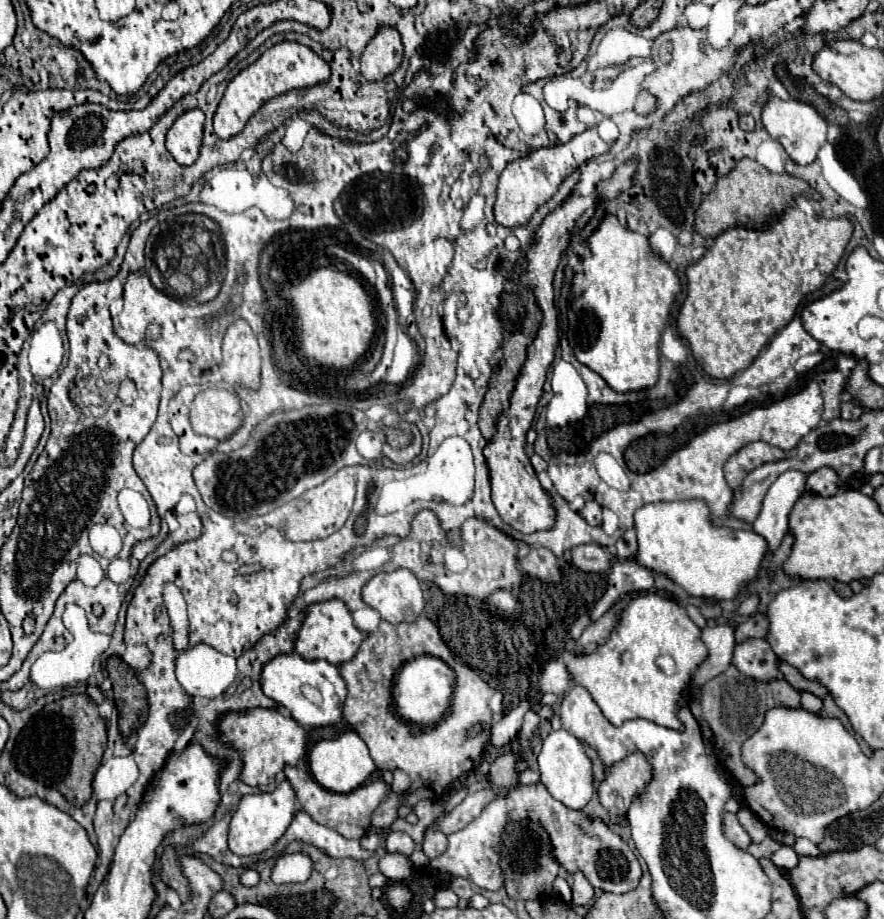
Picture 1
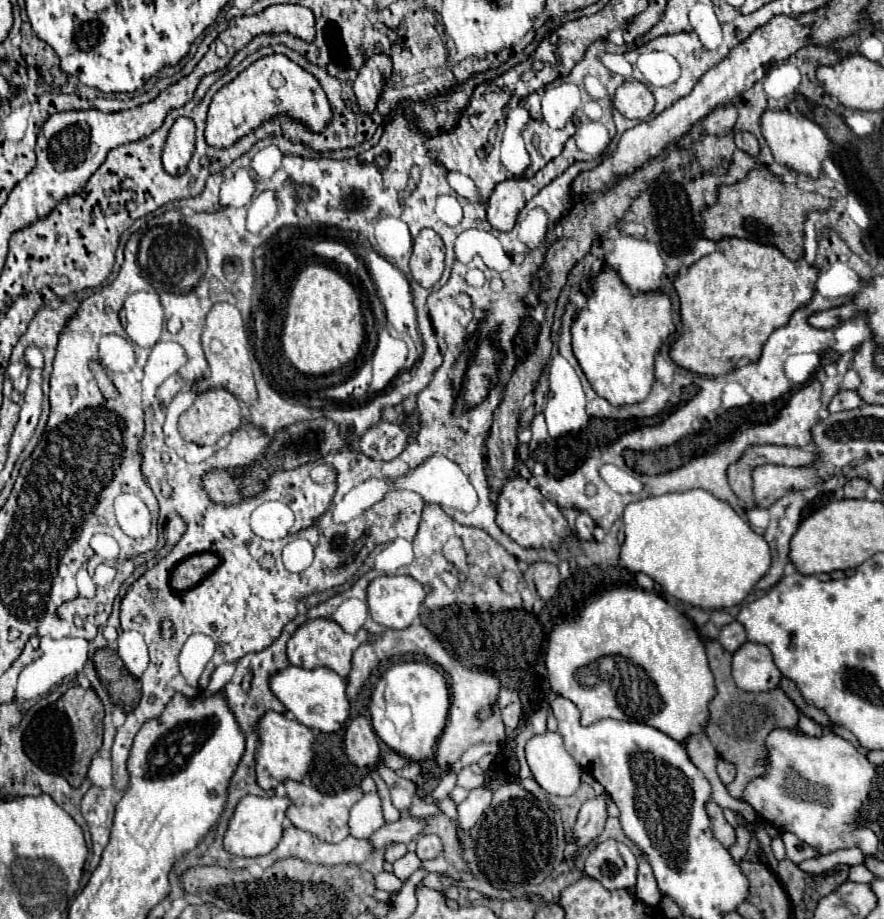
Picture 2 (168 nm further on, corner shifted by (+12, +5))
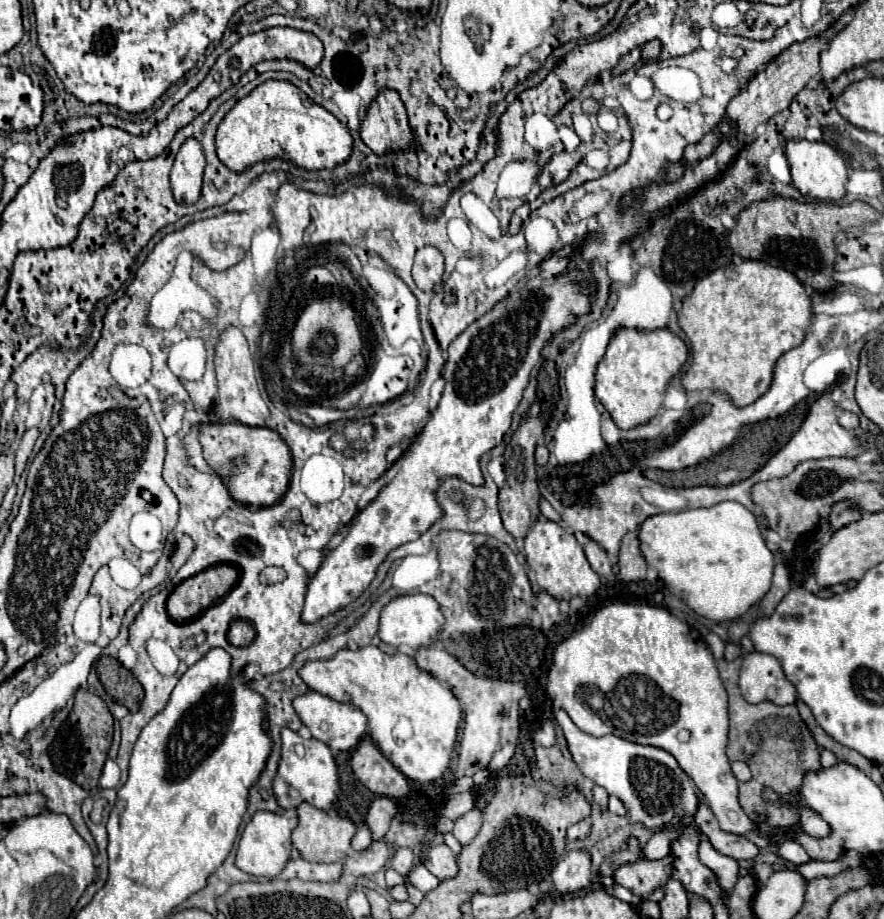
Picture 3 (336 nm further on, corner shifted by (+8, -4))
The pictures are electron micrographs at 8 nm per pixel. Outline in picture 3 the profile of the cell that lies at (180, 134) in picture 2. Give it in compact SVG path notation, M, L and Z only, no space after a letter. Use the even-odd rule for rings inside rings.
M189 137L175 155L171 169L171 189L179 203L195 203L199 199L203 167L203 147L195 137Z

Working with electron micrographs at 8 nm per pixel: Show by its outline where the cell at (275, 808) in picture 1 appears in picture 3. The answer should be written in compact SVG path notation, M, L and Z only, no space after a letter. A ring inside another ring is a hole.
M257 811L257 815L253 815L251 821L245 825L245 831L239 839L235 865L241 871L257 877L279 875L291 855L291 831L295 825L297 817L285 817L281 813L271 813L271 811Z

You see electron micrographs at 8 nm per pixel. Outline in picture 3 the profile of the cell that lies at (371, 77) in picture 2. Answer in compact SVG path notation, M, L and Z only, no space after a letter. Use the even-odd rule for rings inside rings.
M381 89L377 93L377 97L367 107L359 133L363 143L377 155L413 145L413 133L407 123L407 113L395 89Z

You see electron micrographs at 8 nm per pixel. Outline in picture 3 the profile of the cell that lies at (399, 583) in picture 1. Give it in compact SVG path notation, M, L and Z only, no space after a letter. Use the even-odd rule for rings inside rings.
M407 593L393 597L381 611L379 617L379 637L383 643L403 649L419 649L429 647L431 639L439 635L439 629L443 625L443 613L439 609L439 603L425 593Z

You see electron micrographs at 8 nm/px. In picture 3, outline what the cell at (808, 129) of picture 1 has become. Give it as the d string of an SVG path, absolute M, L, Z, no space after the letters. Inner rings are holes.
M787 139L785 157L787 157L789 169L791 169L791 181L801 191L801 195L807 195L813 199L829 199L829 201L843 199L845 183L847 183L847 163L831 145L827 145L823 141Z

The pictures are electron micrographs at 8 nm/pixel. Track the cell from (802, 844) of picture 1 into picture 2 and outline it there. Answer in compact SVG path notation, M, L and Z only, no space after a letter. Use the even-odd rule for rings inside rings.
M783 832L783 834L781 834L781 840L783 840L783 844L785 844L787 858L789 858L791 862L795 862L795 864L799 864L799 862L803 862L803 860L807 860L807 858L815 858L815 856L817 856L813 848L809 848L807 844L803 844L803 842L801 842L795 834L791 834L791 832Z

